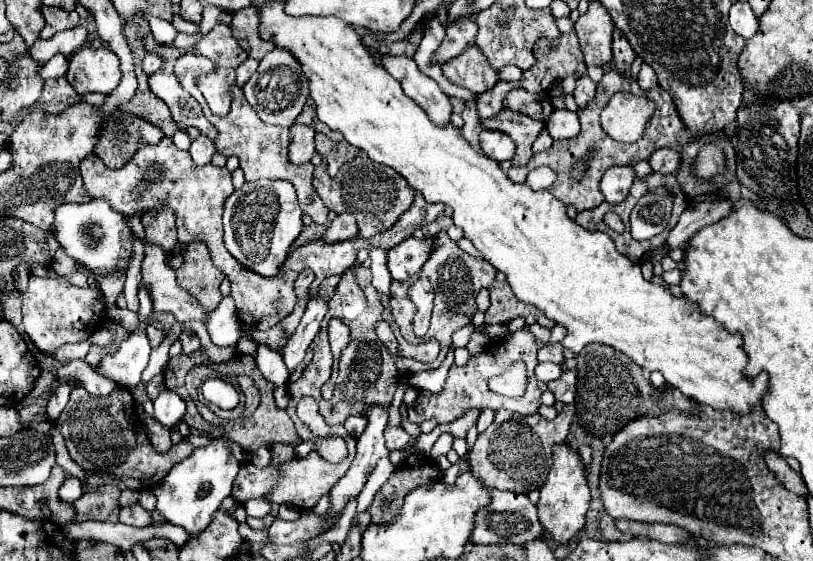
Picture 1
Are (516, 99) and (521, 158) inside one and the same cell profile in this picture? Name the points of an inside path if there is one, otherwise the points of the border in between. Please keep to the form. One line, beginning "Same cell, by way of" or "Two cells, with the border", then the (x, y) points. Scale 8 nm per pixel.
Two cells, with the border (503, 109), (525, 114), (525, 116), (529, 116), (529, 118), (536, 121), (539, 120), (540, 123), (545, 123)

